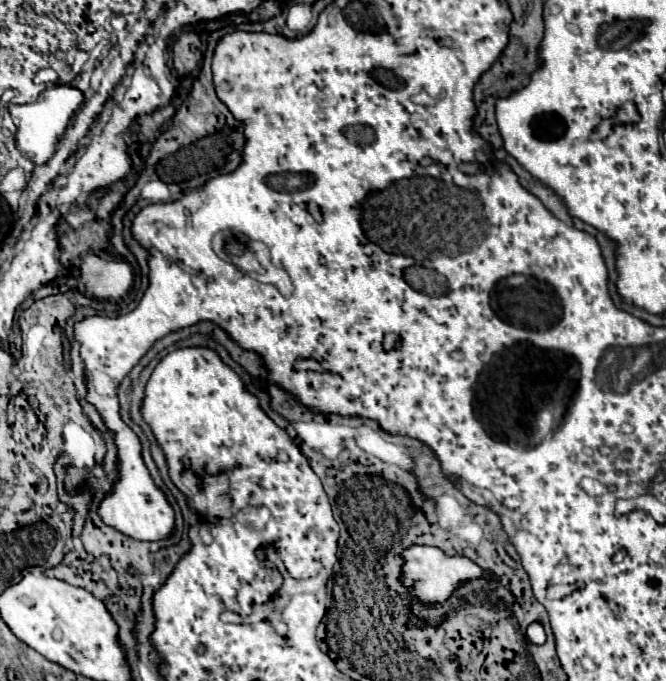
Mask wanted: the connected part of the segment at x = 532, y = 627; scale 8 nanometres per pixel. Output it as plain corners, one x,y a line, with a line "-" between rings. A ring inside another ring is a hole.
530,623
526,629
526,635
528,635
530,643
534,643
534,645
542,645
546,641
546,633
540,623

